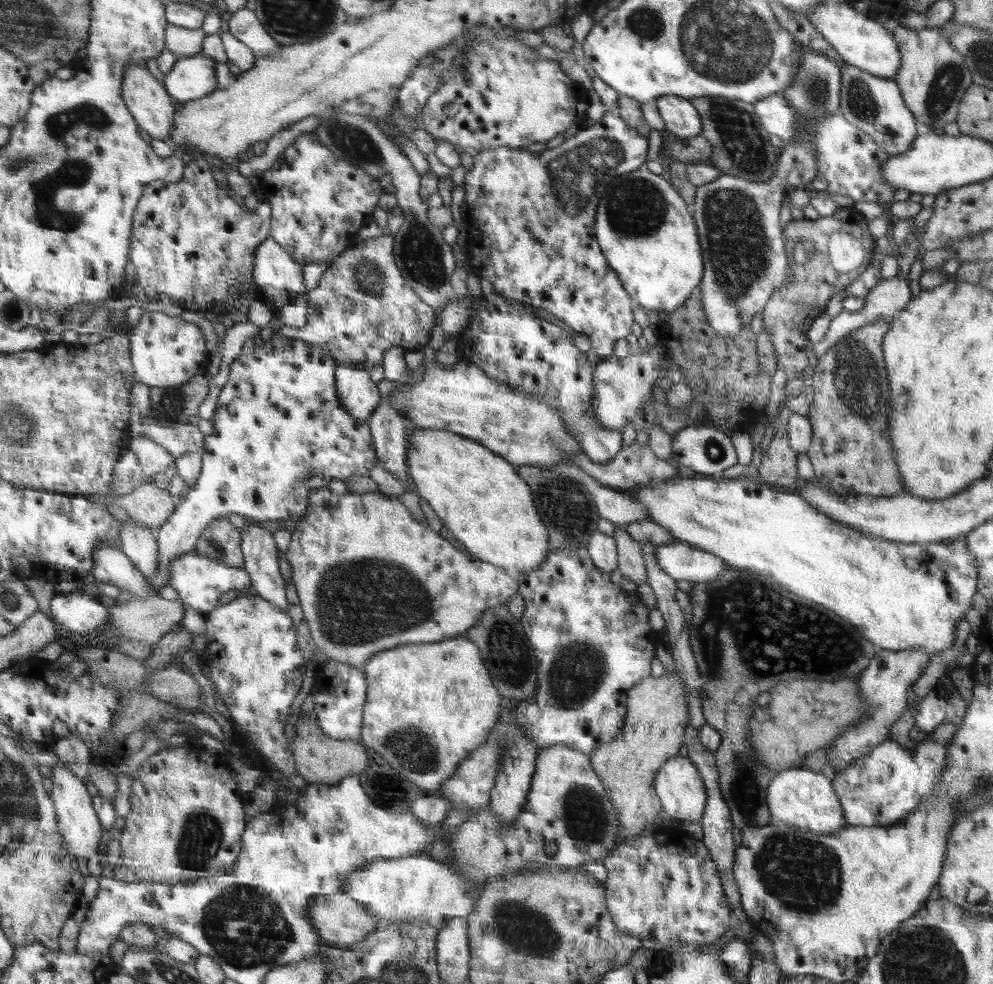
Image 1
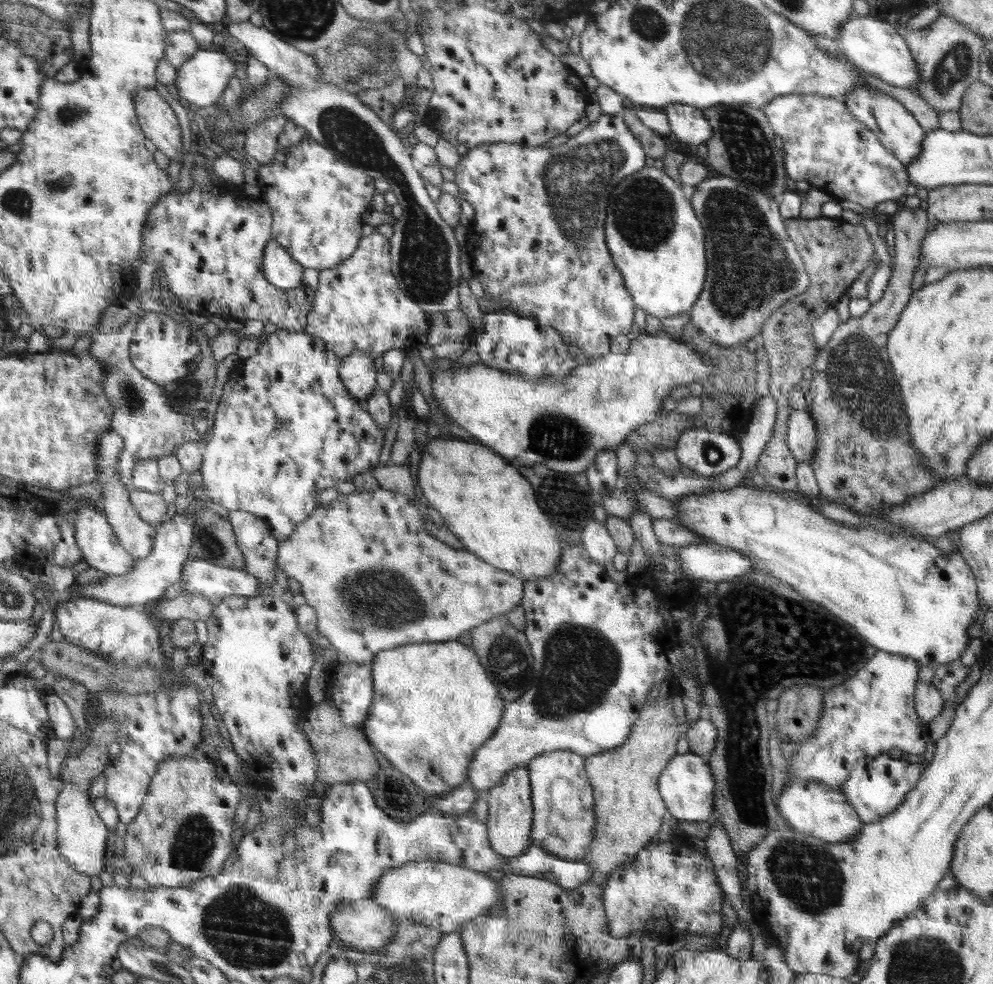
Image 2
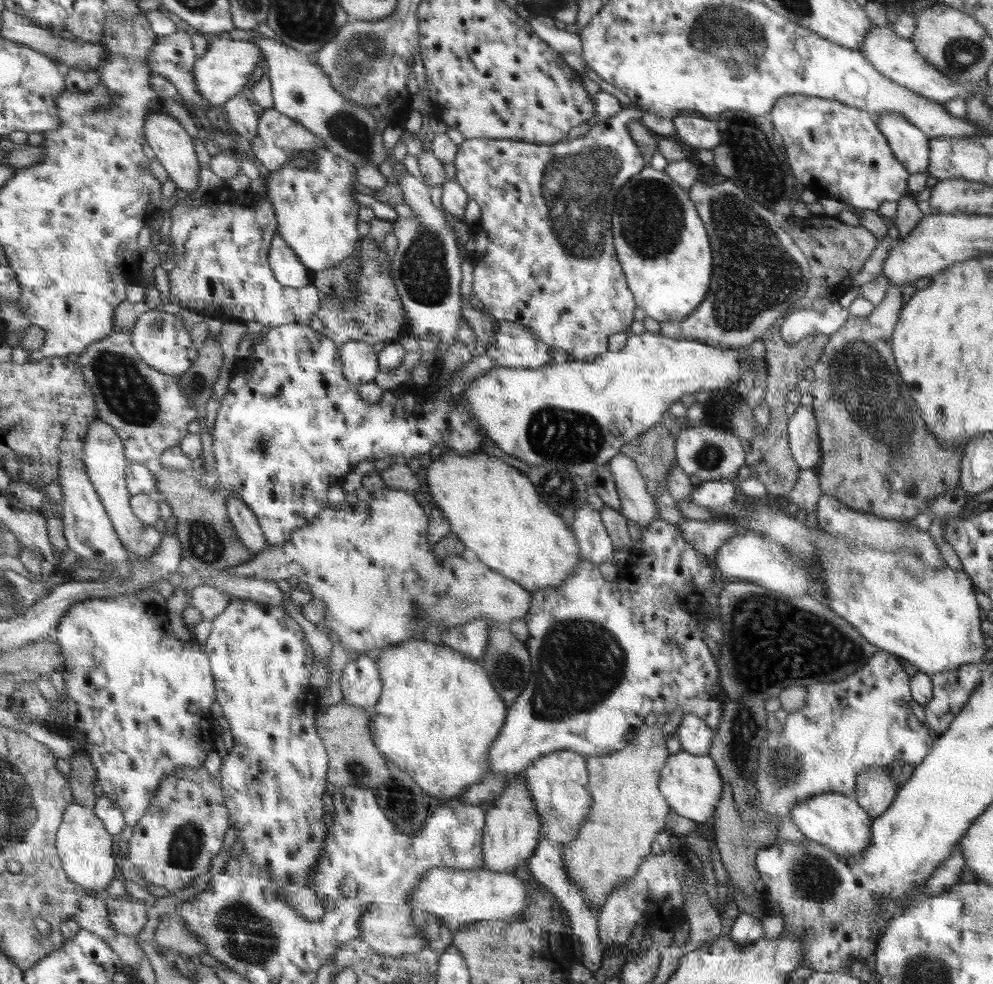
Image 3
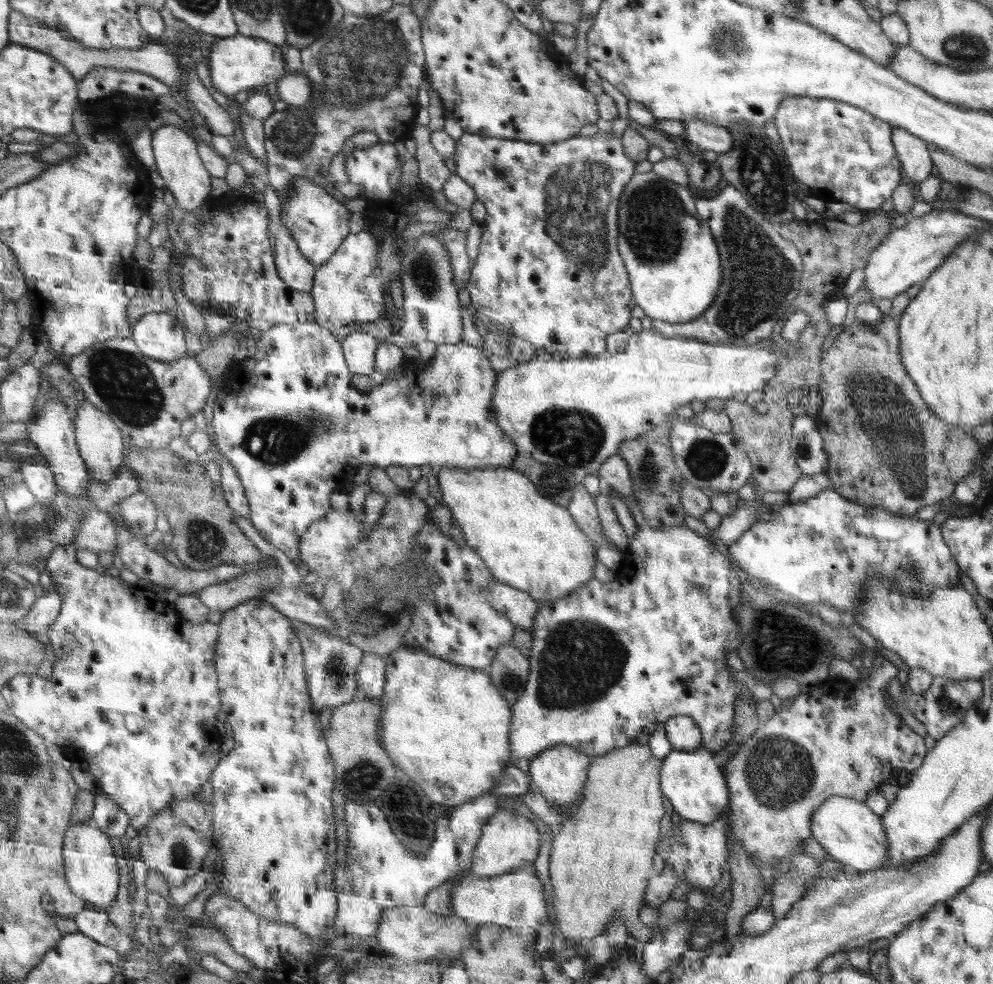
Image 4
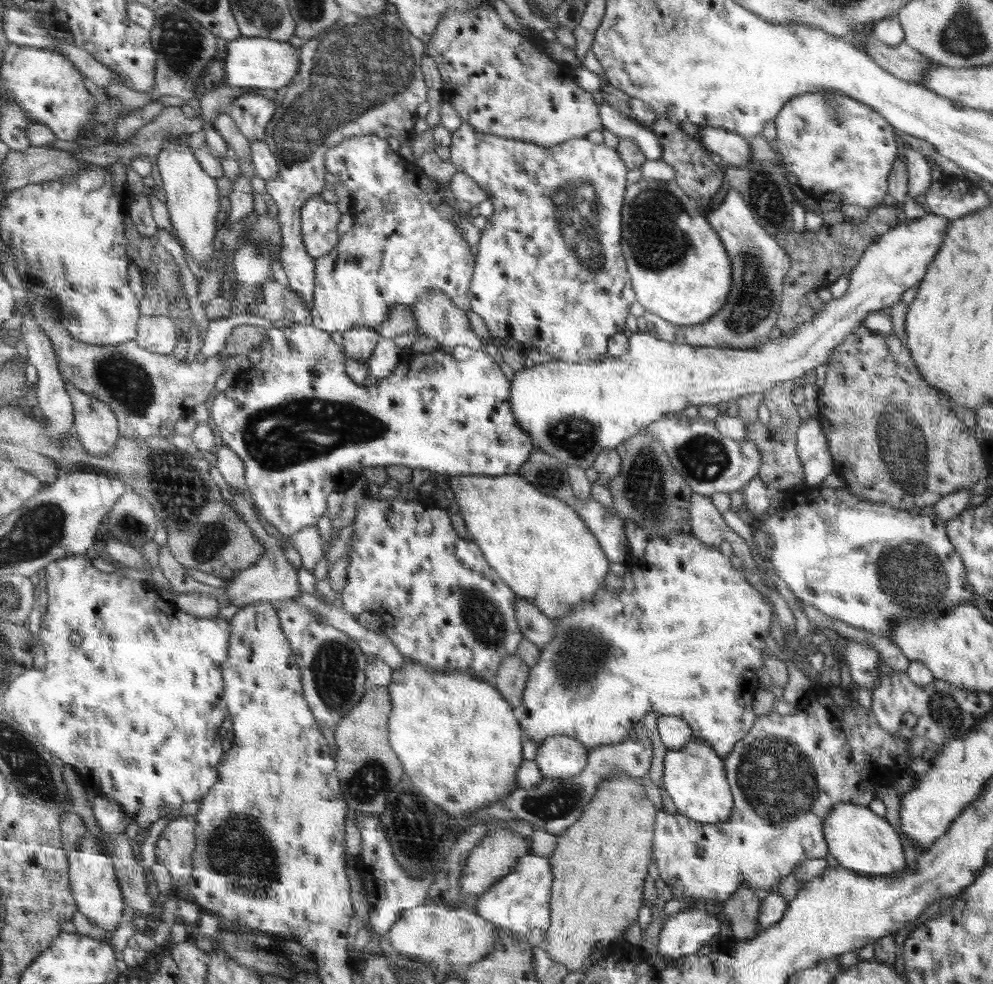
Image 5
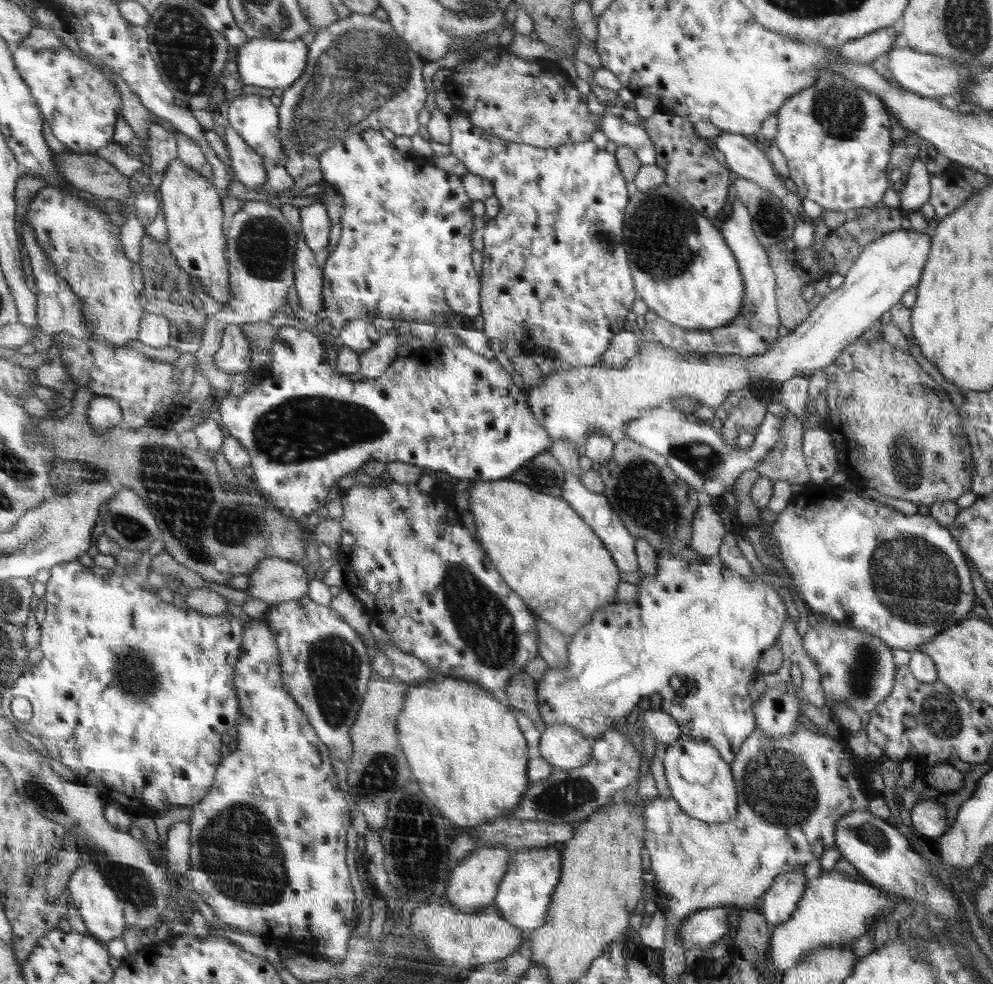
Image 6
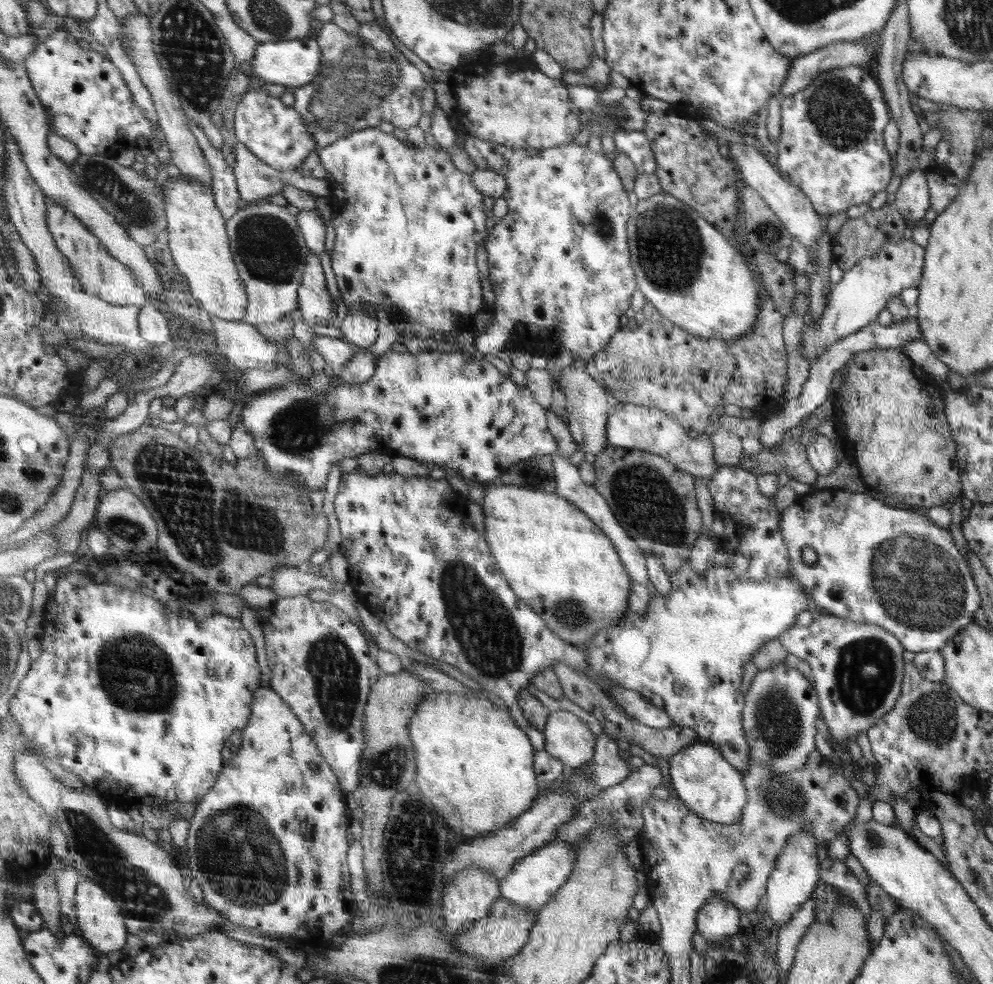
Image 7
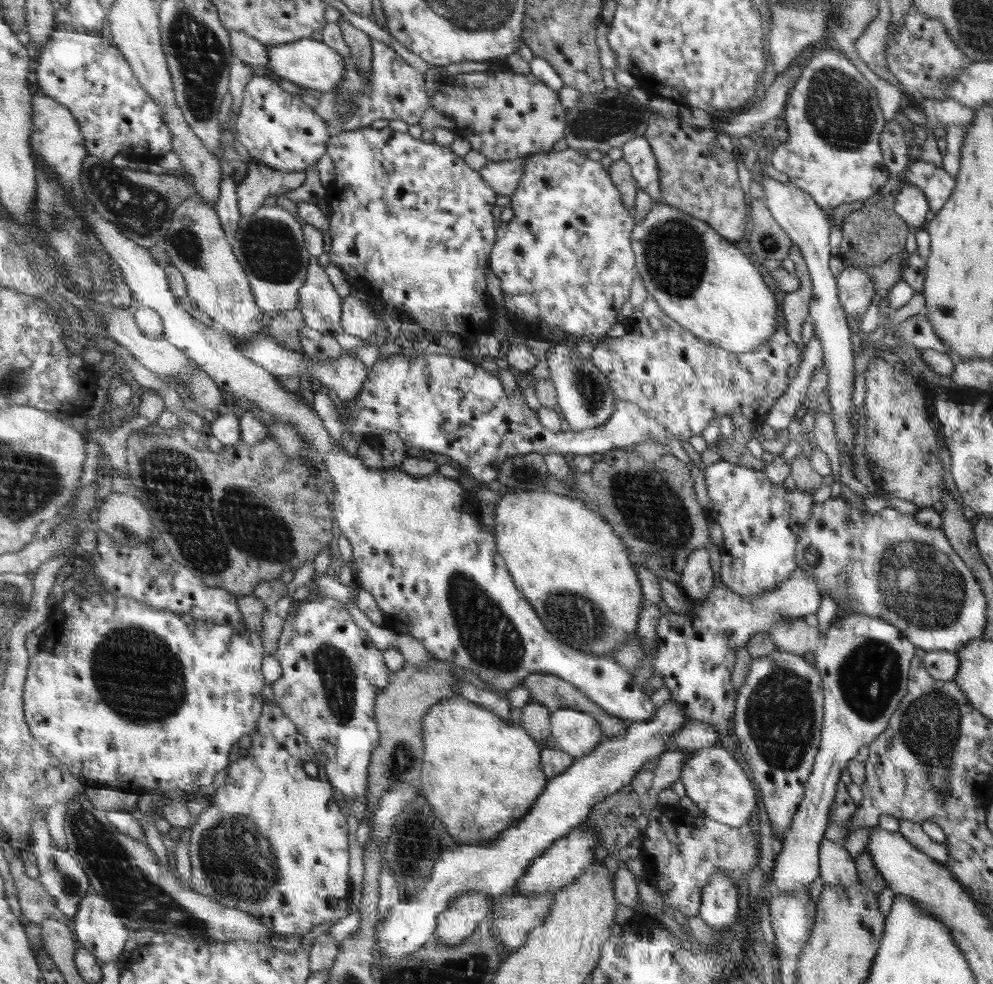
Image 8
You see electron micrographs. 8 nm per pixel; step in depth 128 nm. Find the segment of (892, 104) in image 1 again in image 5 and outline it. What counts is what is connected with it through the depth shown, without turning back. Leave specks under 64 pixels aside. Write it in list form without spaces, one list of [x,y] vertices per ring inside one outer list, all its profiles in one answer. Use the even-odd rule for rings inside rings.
[[[905,147],[903,158],[906,159],[908,173],[907,199],[918,200],[930,188],[930,182],[932,182],[930,166],[926,162],[926,157],[913,149]]]

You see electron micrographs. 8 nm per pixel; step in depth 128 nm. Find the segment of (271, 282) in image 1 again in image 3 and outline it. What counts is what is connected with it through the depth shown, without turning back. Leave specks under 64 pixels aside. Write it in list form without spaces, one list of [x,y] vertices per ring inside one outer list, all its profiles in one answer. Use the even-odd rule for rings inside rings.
[[[278,233],[271,242],[269,262],[275,279],[282,286],[302,290],[314,281],[314,272],[299,261],[295,250]]]

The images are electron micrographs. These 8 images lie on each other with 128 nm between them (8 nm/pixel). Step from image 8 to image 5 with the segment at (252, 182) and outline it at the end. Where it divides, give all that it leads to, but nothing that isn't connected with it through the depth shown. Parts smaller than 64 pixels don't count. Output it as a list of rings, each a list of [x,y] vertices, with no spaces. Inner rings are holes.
[[[230,113],[221,114],[216,119],[214,127],[226,140],[229,148],[236,152],[236,161],[242,161],[240,163],[243,168],[242,173],[252,180],[255,175],[255,168],[251,163],[249,138],[242,132],[242,129],[238,126],[236,120],[233,120]]]

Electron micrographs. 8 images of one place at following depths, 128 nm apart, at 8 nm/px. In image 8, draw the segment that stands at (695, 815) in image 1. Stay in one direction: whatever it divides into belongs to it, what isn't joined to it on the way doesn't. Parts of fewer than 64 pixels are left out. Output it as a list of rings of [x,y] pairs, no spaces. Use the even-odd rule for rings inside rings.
[[[719,744],[695,750],[688,755],[683,760],[679,779],[686,789],[686,796],[704,812],[705,817],[715,822],[733,827],[744,826],[757,806],[753,780],[746,776],[732,752]]]

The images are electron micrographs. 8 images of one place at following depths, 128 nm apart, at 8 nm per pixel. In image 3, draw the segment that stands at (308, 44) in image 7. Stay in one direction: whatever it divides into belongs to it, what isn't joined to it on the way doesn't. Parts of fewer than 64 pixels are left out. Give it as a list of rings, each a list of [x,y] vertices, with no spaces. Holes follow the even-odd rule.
[[[221,33],[216,41],[212,42],[206,56],[198,59],[194,74],[199,92],[208,99],[213,106],[222,109],[240,91],[248,91],[248,76],[266,60],[266,54],[254,42],[235,40],[230,33]]]

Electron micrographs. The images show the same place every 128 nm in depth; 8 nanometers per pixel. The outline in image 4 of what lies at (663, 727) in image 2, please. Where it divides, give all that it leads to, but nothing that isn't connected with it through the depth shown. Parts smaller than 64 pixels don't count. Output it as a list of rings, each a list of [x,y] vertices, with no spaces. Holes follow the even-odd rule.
[[[639,740],[626,745],[622,749],[614,749],[610,753],[601,755],[600,757],[592,758],[590,772],[587,774],[587,785],[584,786],[583,801],[578,810],[572,814],[570,822],[562,824],[555,831],[553,837],[552,850],[549,858],[549,872],[551,883],[554,886],[553,897],[553,909],[555,912],[555,925],[562,936],[572,942],[572,946],[578,946],[578,942],[586,940],[586,938],[596,938],[600,932],[606,932],[608,926],[616,920],[616,918],[622,918],[622,922],[627,926],[627,931],[636,940],[642,942],[642,944],[648,944],[656,935],[656,932],[650,927],[646,927],[641,920],[638,920],[638,908],[642,906],[642,898],[644,898],[644,890],[647,890],[646,884],[649,884],[648,878],[650,878],[650,868],[652,868],[652,860],[654,860],[654,844],[658,840],[658,830],[660,830],[660,820],[664,816],[664,806],[662,806],[662,792],[660,792],[660,786],[662,782],[658,782],[658,762],[656,757],[652,754],[651,746],[645,743],[639,743]]]

